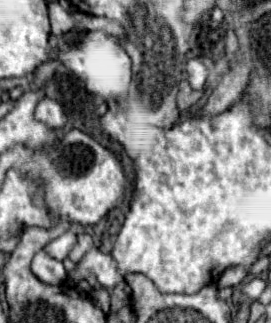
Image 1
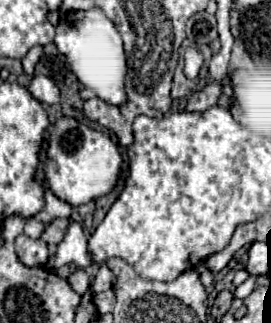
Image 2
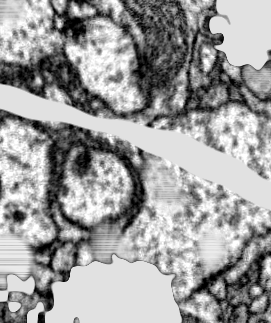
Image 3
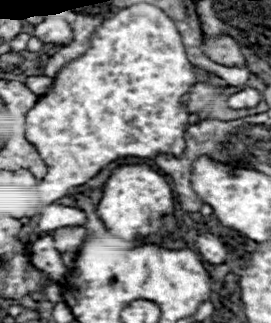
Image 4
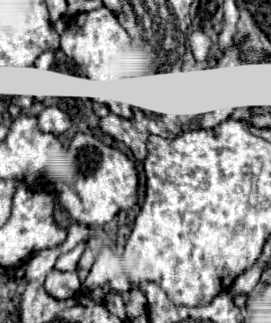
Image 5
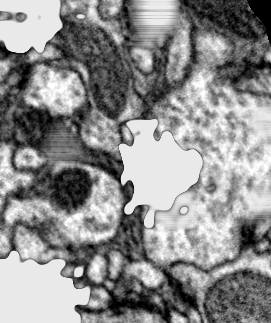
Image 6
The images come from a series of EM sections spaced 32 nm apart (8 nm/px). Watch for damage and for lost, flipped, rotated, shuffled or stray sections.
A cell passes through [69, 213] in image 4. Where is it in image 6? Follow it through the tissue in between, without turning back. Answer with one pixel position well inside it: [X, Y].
[152, 277]

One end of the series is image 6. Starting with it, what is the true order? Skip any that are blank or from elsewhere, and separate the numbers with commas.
6, 1, 5, 2, 3, 4

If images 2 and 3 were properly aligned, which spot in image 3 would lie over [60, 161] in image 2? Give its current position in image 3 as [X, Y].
[70, 187]

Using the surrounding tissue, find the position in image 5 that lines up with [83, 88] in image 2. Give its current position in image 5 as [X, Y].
[94, 107]

